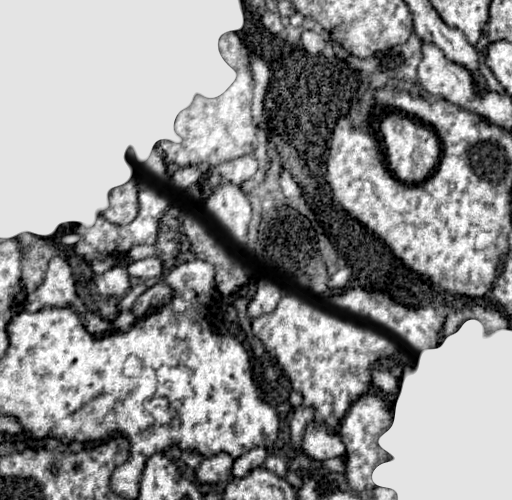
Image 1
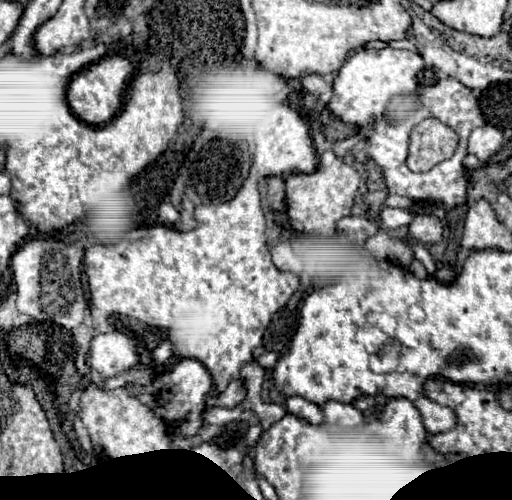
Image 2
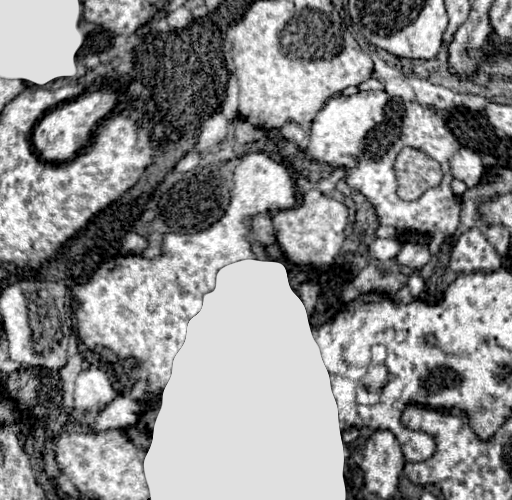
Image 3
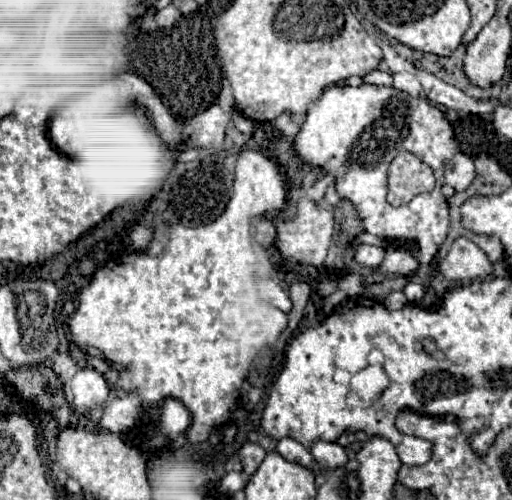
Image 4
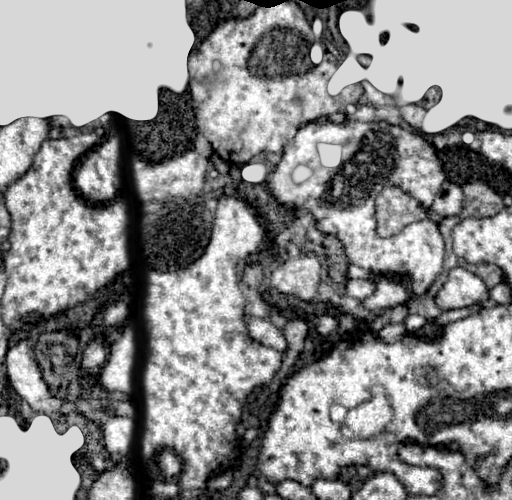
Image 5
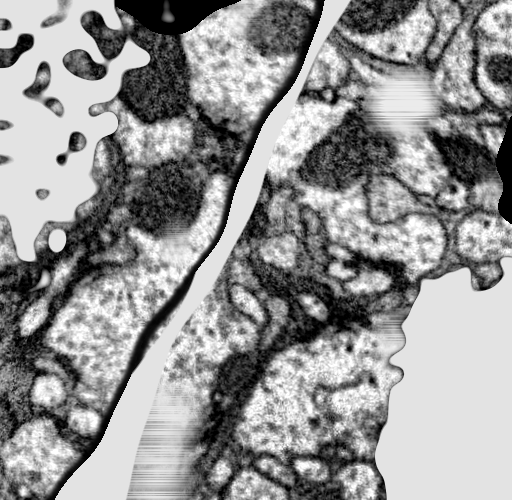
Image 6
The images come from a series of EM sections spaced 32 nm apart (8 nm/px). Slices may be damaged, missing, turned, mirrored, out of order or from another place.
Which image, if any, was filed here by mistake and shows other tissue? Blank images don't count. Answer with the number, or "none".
none

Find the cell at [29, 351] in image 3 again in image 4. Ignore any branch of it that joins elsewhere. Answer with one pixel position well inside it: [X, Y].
[24, 316]

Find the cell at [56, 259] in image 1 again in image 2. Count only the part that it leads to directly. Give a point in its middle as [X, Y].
[482, 229]

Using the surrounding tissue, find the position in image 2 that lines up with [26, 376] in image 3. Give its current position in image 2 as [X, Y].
[37, 328]

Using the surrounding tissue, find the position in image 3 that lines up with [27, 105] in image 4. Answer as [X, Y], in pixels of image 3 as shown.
[18, 108]

